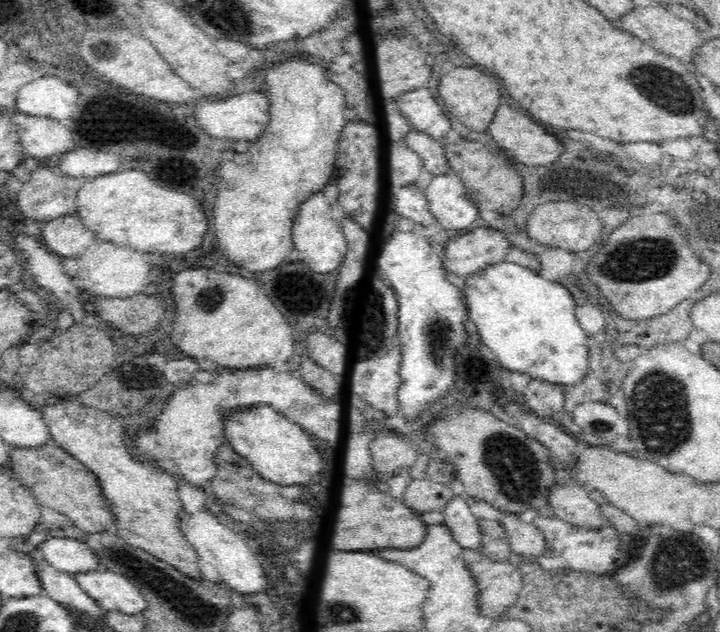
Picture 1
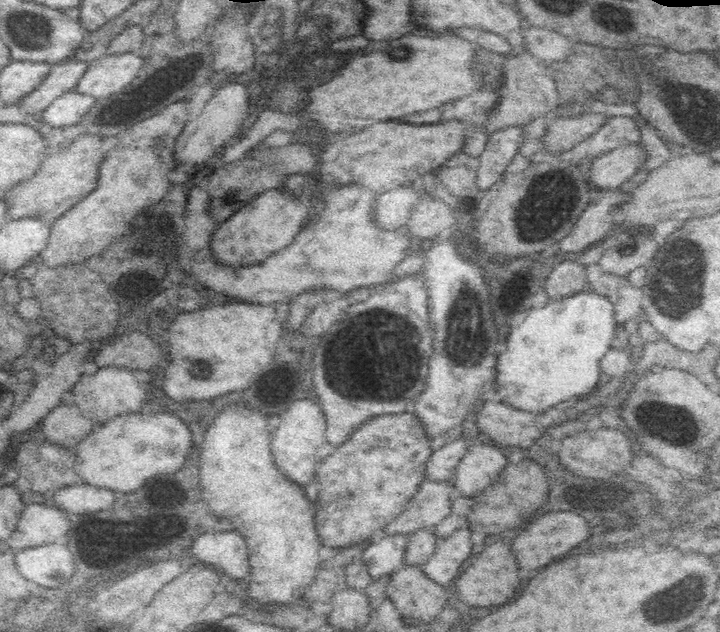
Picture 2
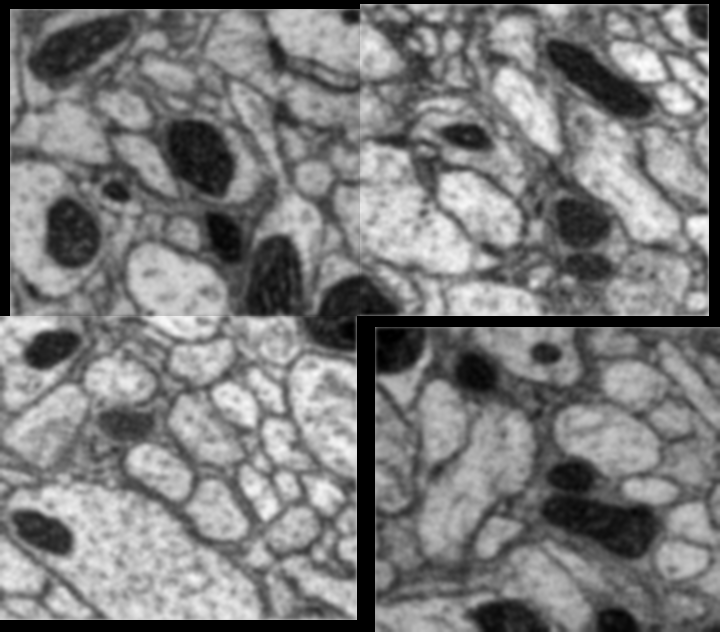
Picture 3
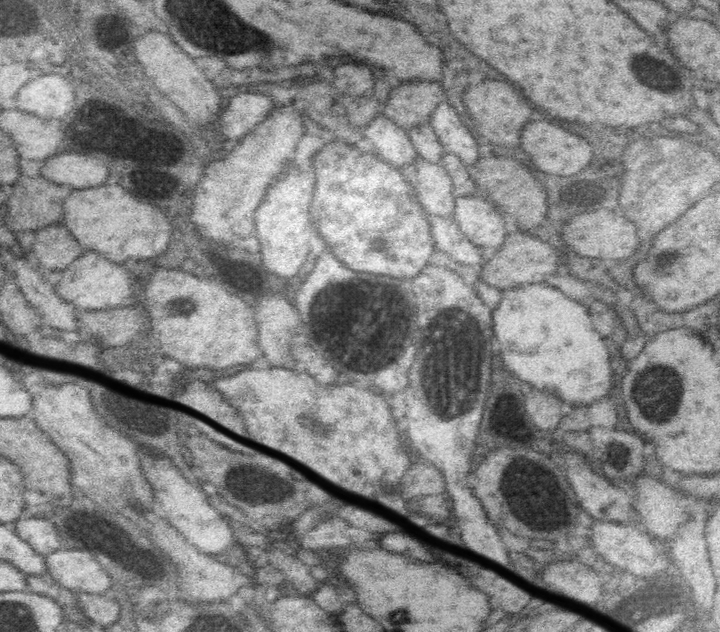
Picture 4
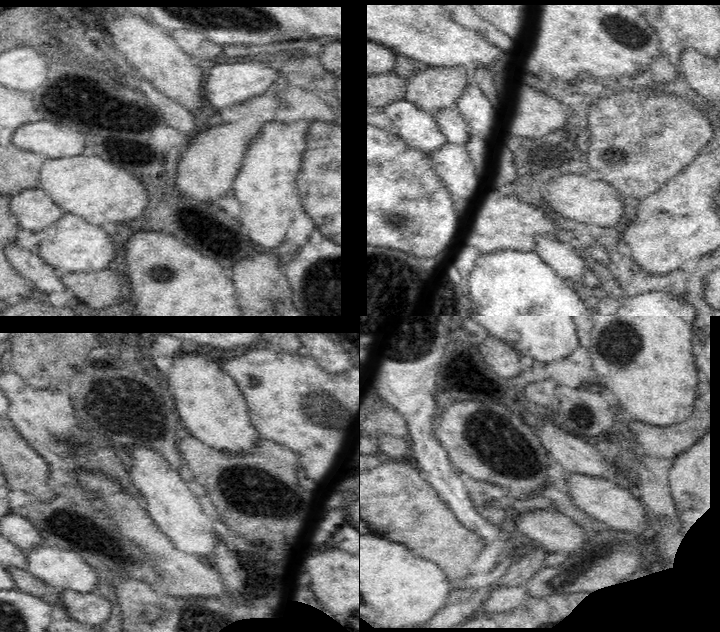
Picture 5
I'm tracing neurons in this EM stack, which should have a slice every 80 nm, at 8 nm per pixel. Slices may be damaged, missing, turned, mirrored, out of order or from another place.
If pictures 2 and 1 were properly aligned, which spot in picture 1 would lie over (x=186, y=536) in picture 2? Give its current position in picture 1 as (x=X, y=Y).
(x=201, y=131)

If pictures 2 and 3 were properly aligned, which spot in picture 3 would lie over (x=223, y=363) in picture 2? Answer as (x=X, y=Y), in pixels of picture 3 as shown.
(x=521, y=344)

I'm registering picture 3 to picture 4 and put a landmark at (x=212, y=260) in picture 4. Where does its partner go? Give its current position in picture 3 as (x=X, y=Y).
(x=515, y=400)

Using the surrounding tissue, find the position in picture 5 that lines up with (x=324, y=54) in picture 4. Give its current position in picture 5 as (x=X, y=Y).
(x=309, y=28)

